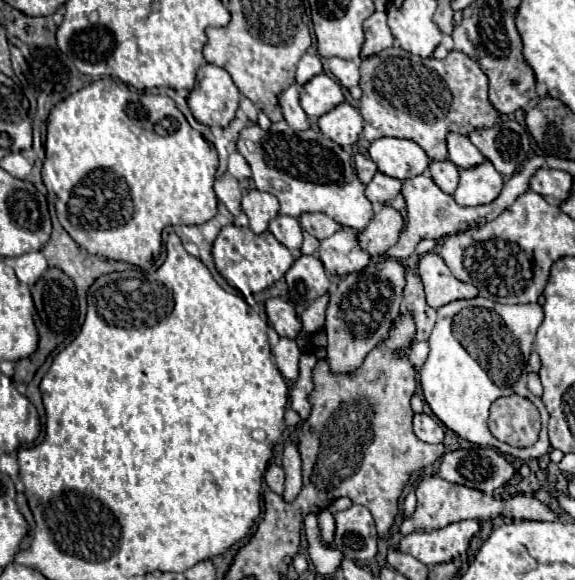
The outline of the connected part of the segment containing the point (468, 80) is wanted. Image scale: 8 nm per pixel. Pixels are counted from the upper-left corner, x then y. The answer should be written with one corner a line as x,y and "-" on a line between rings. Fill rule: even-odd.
399,44
381,50
375,56
363,58
361,66
361,90
363,96
359,100
359,110
361,116
365,118
365,126
361,136
367,142
373,142
383,136
395,136
395,138
407,138
417,142
425,154
431,160
445,160
447,158
447,146
445,146
445,136
447,132
473,132
477,128
491,128
499,120
499,112
487,98
487,86
489,80
485,72
481,70
479,62
459,50
451,50
447,58
437,60
437,58
419,58
407,50
403,50

